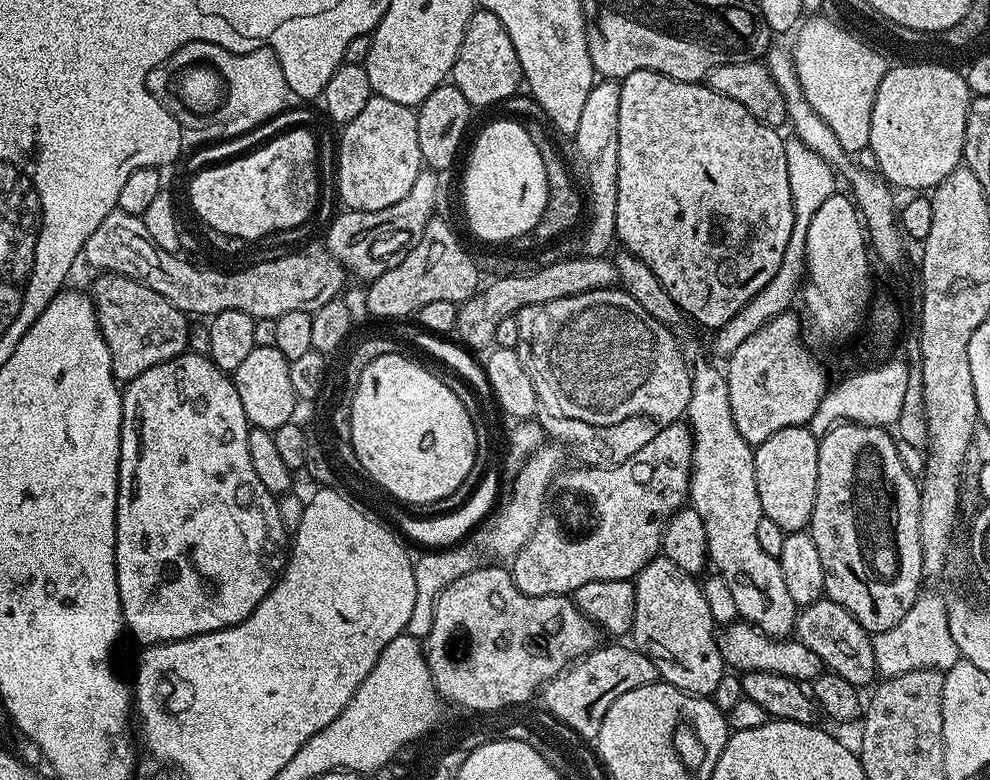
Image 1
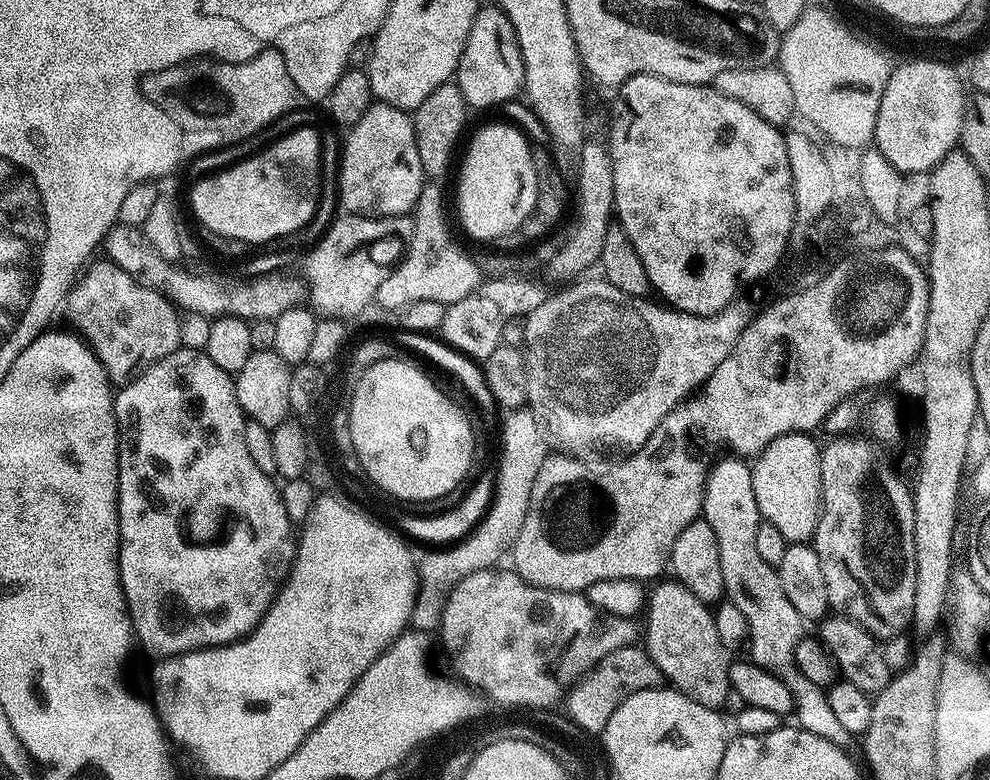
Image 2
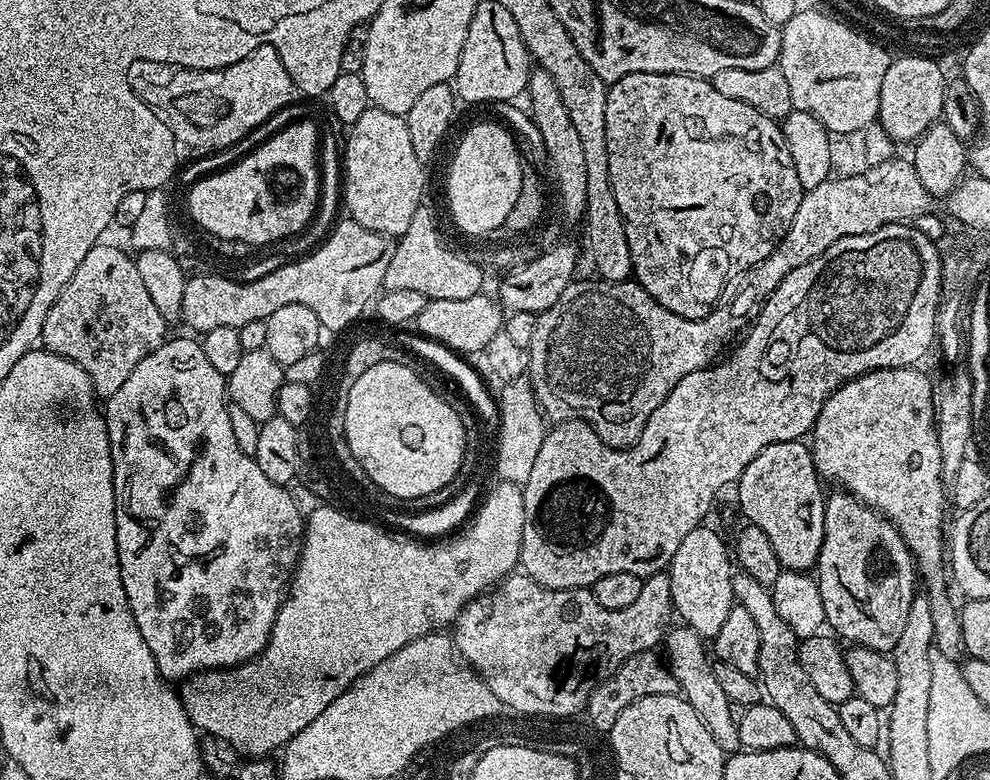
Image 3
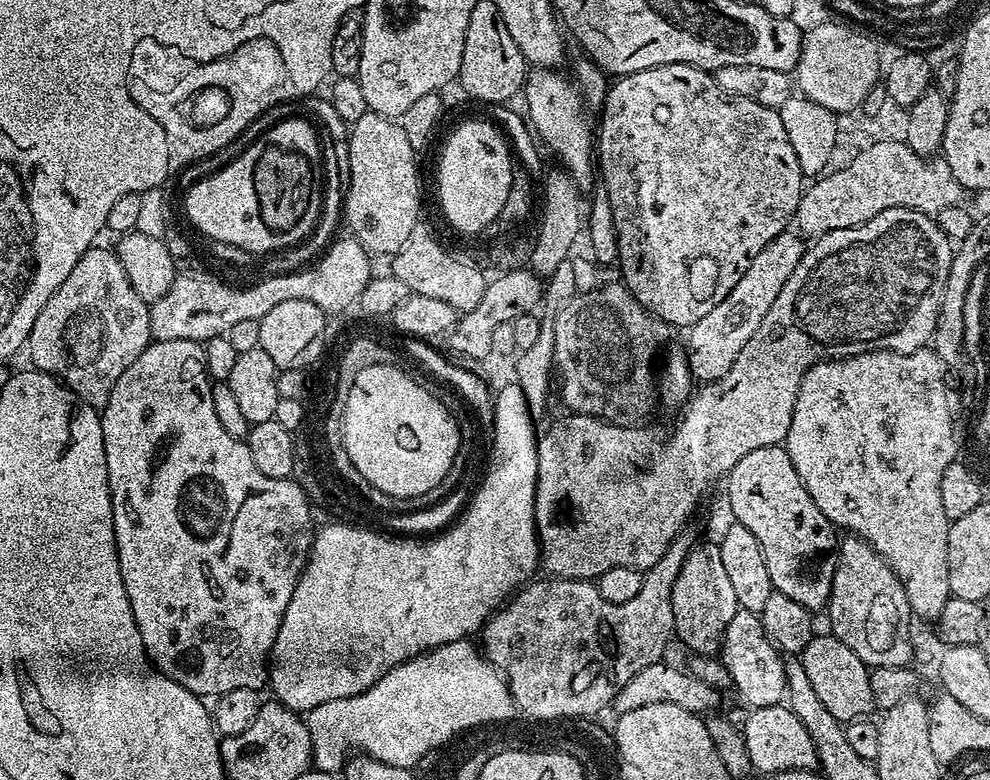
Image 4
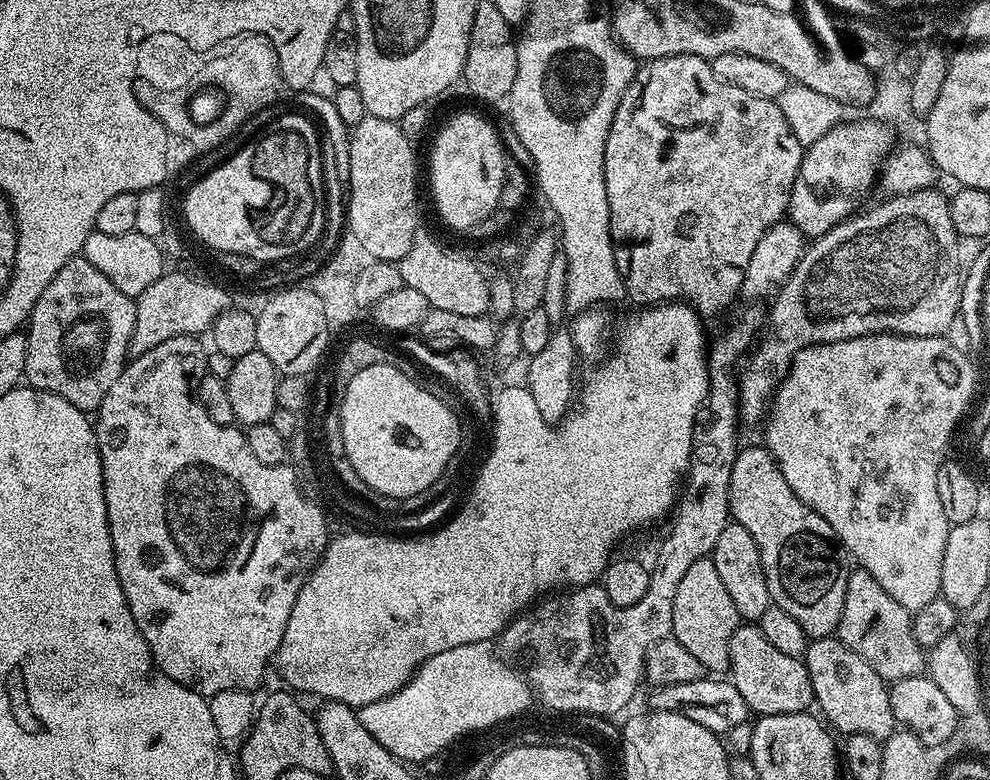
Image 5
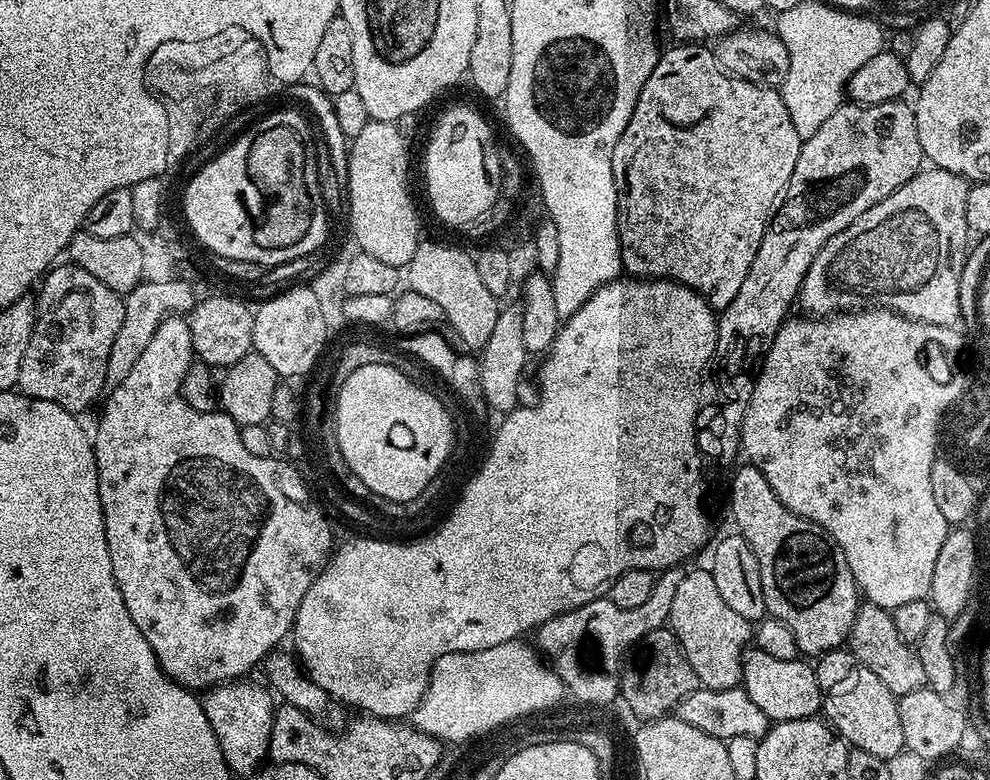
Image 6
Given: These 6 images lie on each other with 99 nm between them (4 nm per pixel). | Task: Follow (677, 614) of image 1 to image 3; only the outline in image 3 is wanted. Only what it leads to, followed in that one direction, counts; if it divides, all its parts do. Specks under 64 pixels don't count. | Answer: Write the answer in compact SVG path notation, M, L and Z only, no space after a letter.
M687 626L673 627L667 633L666 645L668 644L668 656L666 652L666 663L672 669L674 678L680 683L680 692L684 699L694 706L694 714L706 722L706 730L714 734L714 742L722 746L725 754L735 754L741 751L740 726L734 722L730 714L730 698L722 691L722 682L718 682L713 657L710 648L706 645L705 637L699 636L694 629Z

